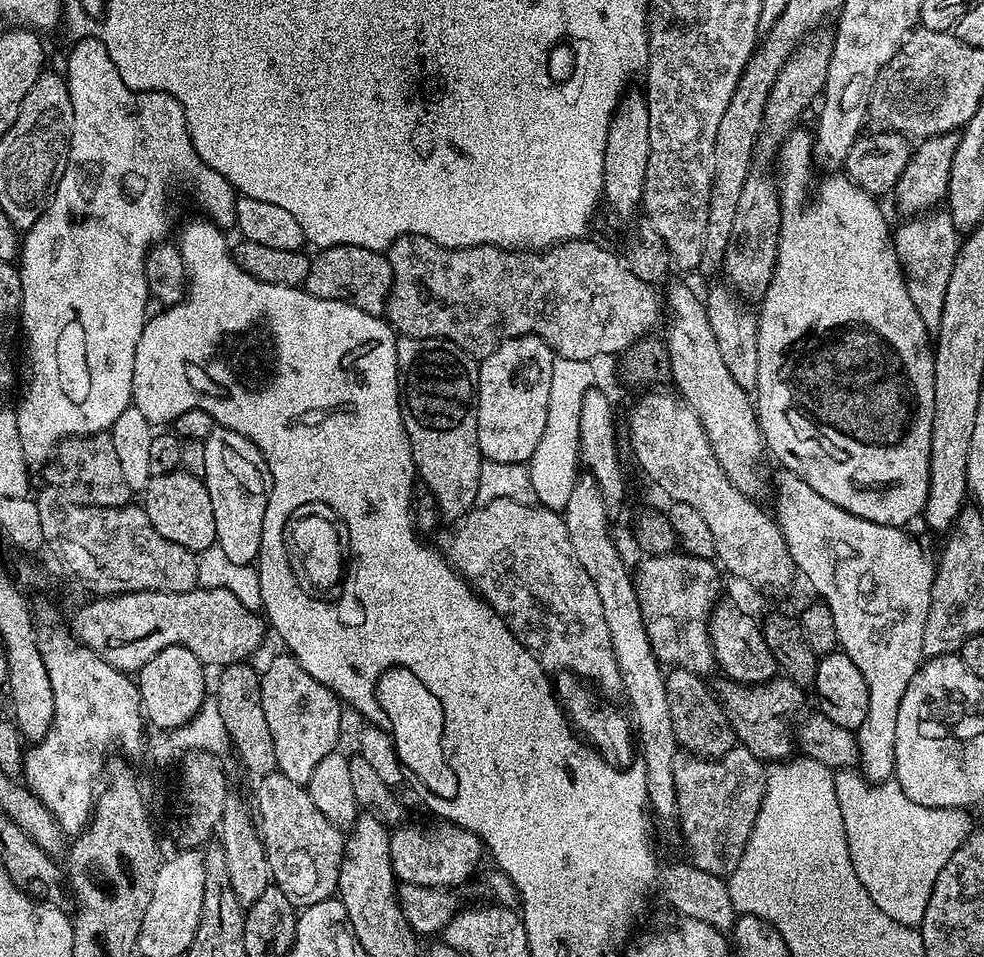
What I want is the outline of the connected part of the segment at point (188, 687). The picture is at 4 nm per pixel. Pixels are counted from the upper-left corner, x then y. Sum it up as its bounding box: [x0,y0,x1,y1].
[138,646,206,730]

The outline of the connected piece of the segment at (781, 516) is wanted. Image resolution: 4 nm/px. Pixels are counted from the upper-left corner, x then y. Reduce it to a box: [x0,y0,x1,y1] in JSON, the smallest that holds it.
[774,470,936,782]

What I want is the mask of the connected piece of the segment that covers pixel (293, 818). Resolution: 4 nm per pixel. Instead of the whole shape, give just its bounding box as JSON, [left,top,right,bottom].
[254,770,345,910]

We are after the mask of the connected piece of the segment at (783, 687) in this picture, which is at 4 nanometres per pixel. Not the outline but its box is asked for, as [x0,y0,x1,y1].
[714,678,805,762]

